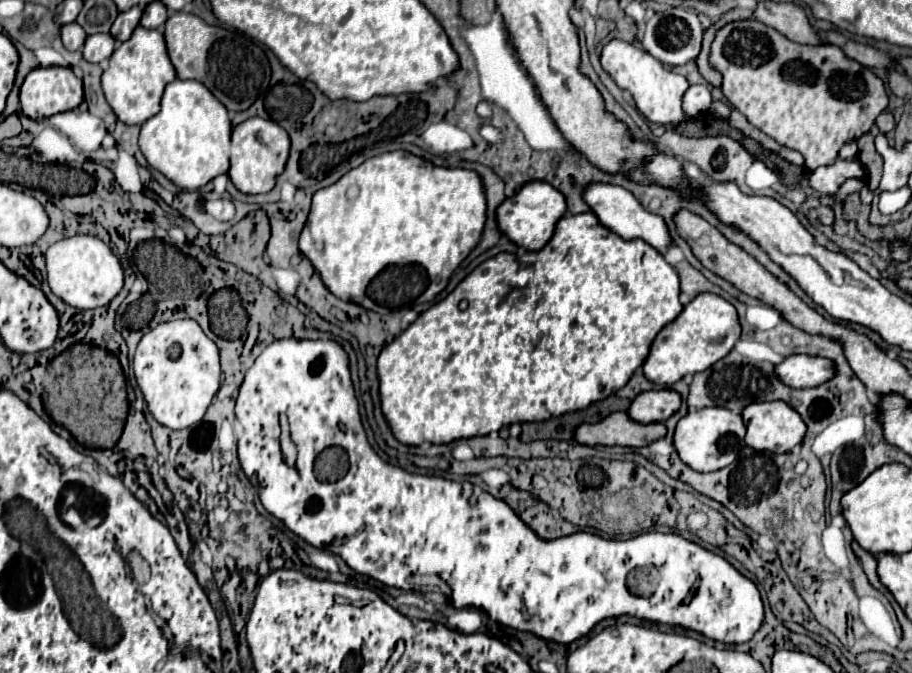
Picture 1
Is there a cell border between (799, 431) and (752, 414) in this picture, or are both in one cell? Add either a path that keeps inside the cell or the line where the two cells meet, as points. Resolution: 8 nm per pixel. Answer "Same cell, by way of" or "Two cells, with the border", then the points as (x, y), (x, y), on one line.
Same cell, by way of (787, 434), (759, 417)

